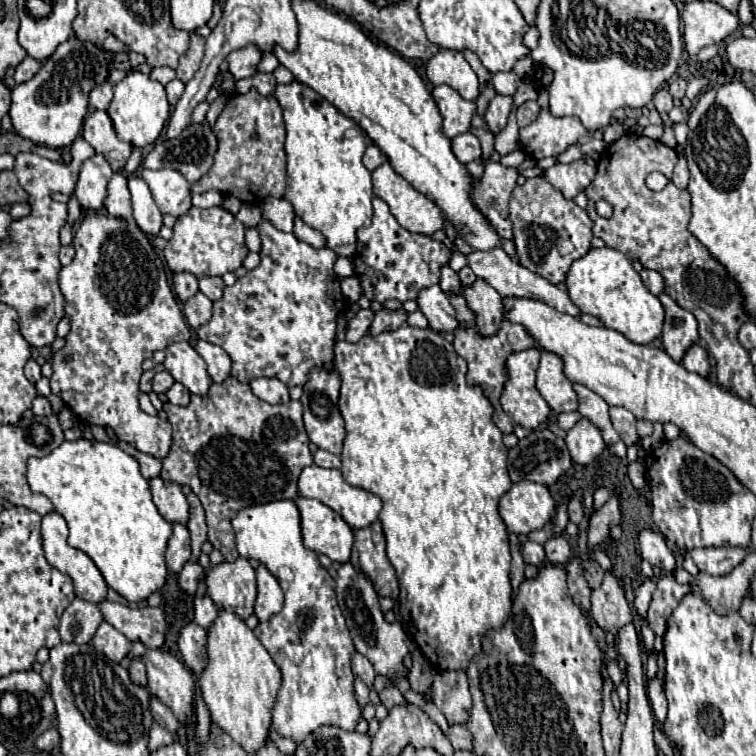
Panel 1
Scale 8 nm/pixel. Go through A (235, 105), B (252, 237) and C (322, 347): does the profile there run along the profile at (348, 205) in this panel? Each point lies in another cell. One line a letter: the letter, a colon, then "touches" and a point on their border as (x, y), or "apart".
A: touches (284, 142)
B: apart
C: touches (332, 250)

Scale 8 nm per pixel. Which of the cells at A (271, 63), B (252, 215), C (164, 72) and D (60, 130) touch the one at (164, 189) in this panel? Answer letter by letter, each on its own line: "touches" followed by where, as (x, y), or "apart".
A: apart
B: apart
C: apart
D: apart

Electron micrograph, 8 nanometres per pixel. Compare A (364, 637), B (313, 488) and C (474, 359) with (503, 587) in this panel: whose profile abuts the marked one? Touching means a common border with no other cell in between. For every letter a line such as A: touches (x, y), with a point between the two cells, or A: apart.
A: touches (407, 634)
B: touches (363, 489)
C: touches (478, 386)

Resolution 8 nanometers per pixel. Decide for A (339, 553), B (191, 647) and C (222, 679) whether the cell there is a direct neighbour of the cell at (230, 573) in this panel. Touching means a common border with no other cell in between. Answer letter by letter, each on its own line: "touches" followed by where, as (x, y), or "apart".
A: apart
B: apart
C: touches (232, 612)

